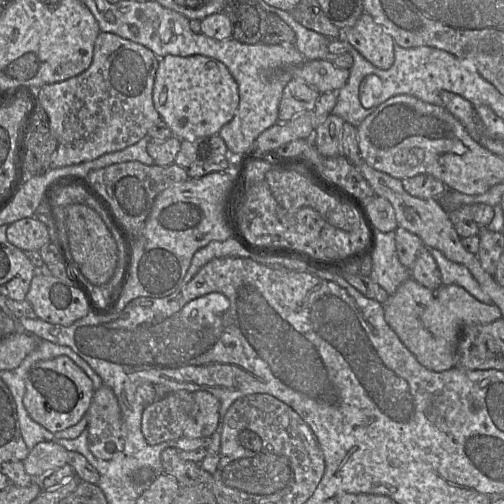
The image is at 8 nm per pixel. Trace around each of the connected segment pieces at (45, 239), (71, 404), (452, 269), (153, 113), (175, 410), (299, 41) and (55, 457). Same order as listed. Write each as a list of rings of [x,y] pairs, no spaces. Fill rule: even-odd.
[[[34,217],[22,218],[8,225],[6,237],[22,251],[39,251],[50,243],[47,226]]]
[[[58,356],[34,363],[26,377],[23,405],[29,416],[52,433],[78,423],[87,413],[95,389],[92,380],[69,357]]]
[[[429,248],[429,250],[440,270],[442,285],[458,285],[480,302],[493,304],[492,299],[484,293],[468,268],[462,264],[450,261],[438,249]]]
[[[100,32],[94,45],[89,68],[78,76],[62,82],[33,89],[40,105],[49,118],[49,131],[57,140],[52,168],[94,160],[106,153],[123,150],[136,144],[148,134],[160,115],[153,103],[153,87],[160,58],[150,49],[113,33]]]
[[[170,392],[161,400],[146,405],[141,418],[141,431],[150,445],[176,441],[183,435],[187,413],[180,407],[177,394]]]
[[[264,1],[259,2],[259,4],[266,12],[276,14],[291,27],[295,33],[295,46],[306,60],[331,59],[328,49],[331,39],[305,28],[288,11],[273,7]]]
[[[54,440],[36,444],[22,461],[25,471],[34,479],[65,464],[68,464],[68,451]]]

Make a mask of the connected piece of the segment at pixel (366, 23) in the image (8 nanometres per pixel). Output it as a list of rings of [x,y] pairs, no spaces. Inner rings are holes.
[[[363,13],[353,27],[343,30],[342,38],[375,67],[387,70],[393,65],[394,39],[369,14]]]

